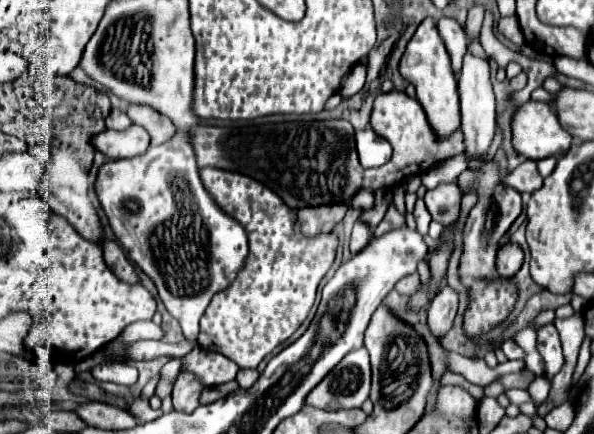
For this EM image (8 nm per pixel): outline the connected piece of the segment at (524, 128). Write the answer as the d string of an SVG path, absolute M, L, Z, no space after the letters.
M529 100L515 110L513 120L511 120L511 132L513 132L513 138L511 138L513 148L531 160L541 160L547 156L561 156L569 150L571 140L573 140L571 134L561 128L553 108L545 102L535 102L535 100Z

